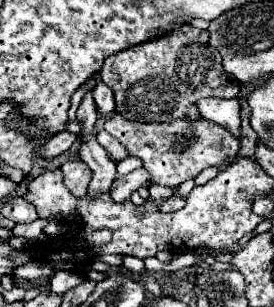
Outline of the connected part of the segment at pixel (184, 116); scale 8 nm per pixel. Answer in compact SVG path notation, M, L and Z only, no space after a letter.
M185 24L179 32L171 32L123 50L117 56L109 56L99 78L113 90L115 112L135 122L197 122L201 114L195 104L201 98L237 98L239 94L239 82L231 74L225 74L217 48L209 44L209 34L205 30L195 30L191 24Z

